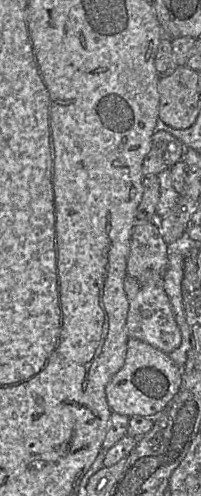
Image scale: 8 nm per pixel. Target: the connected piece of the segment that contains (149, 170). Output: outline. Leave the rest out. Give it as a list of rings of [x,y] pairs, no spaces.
[[[155,131],[151,139],[151,148],[142,164],[143,177],[158,175],[170,169],[182,159],[185,146],[172,134],[166,131]]]

